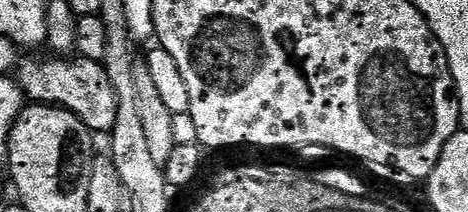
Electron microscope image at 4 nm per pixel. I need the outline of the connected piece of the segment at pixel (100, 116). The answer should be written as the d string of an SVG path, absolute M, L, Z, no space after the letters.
M50 57L51 59L41 61L24 61L18 66L17 82L24 92L24 96L33 103L42 103L50 106L58 106L64 110L69 110L75 113L83 121L86 128L93 132L108 134L112 132L114 123L116 123L117 100L115 98L115 90L108 80L106 71L103 65L94 59L78 58L78 63L65 57Z

